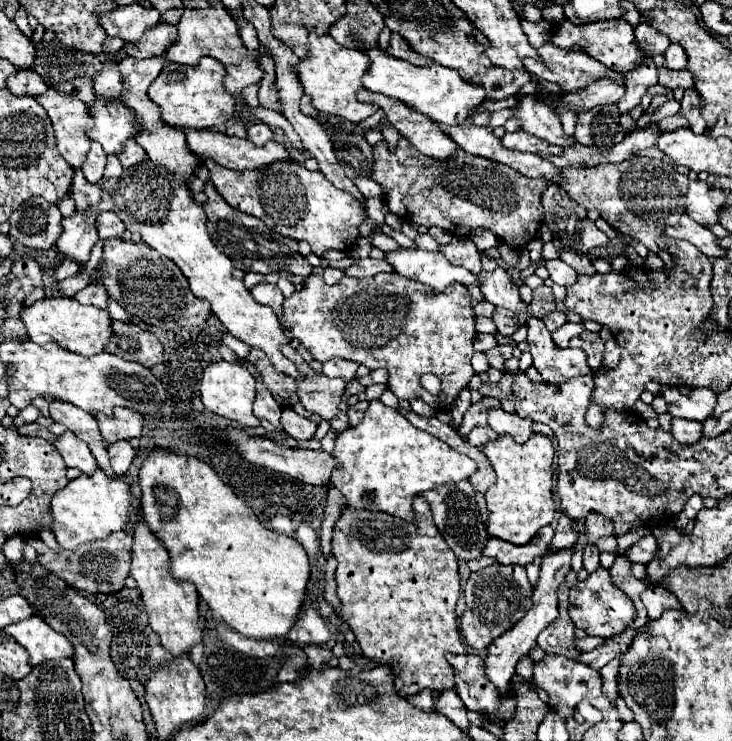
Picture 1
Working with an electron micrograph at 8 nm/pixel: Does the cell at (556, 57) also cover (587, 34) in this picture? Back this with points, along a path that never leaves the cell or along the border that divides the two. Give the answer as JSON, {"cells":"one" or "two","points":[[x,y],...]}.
{"cells":"two","points":[[551,42],[560,48],[568,50],[575,47],[581,48],[592,58],[605,64],[610,70],[624,75]]}

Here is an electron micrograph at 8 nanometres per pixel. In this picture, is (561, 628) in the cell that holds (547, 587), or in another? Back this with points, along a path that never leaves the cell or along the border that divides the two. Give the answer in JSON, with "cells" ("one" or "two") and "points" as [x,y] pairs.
{"cells":"two","points":[[537,644],[538,636],[552,622],[554,622],[556,618],[558,618],[558,592],[560,586],[563,583],[565,583]]}

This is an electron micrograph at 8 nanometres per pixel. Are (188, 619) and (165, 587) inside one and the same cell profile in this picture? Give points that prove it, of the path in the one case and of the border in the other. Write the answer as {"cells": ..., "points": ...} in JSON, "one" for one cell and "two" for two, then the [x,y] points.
{"cells":"one","points":[[182,602]]}

